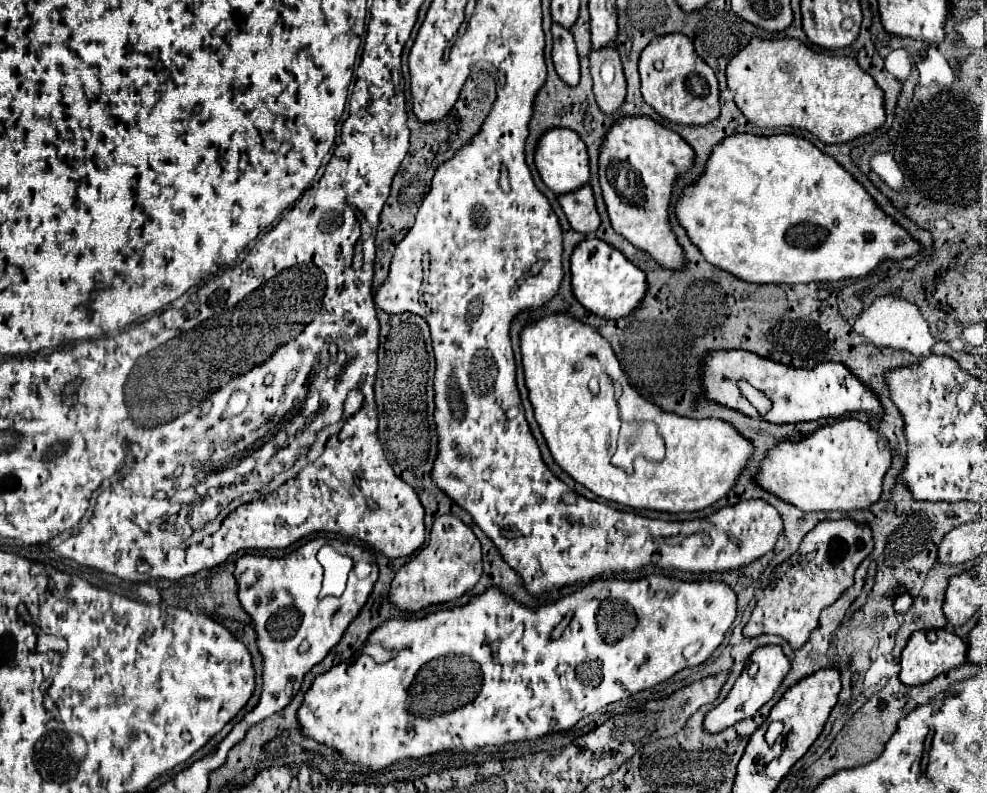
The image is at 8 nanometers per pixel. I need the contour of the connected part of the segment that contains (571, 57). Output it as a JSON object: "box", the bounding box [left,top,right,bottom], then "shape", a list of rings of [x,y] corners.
{"box":[552,23,580,85],"shape":[[[552,23],[552,61],[560,79],[568,85],[576,85],[580,79],[580,65],[576,55],[576,43],[570,29],[562,29],[562,25]]]}

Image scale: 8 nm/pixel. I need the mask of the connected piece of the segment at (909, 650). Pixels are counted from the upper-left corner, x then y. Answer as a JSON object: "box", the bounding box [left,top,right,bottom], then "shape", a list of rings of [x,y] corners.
{"box":[900,629,968,685],"shape":[[[946,629],[936,631],[916,631],[908,639],[908,645],[904,647],[904,653],[900,655],[900,681],[904,685],[922,685],[932,681],[934,677],[962,665],[966,661],[966,649],[968,645],[954,633]]]}

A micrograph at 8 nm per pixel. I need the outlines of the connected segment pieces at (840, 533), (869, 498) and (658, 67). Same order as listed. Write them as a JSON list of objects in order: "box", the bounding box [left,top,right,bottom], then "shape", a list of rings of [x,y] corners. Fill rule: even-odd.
[{"box":[744,519,874,649],"shape":[[[826,519],[816,523],[816,527],[802,539],[798,551],[774,569],[770,585],[764,589],[744,627],[744,635],[760,637],[772,633],[788,641],[792,649],[800,649],[808,641],[810,631],[818,625],[820,611],[854,585],[854,571],[872,549],[874,539],[868,525],[860,525],[852,519]]]},{"box":[752,419,890,511],"shape":[[[840,419],[818,427],[800,441],[778,441],[772,449],[768,449],[768,455],[762,459],[758,473],[752,477],[752,481],[774,497],[778,495],[782,501],[798,505],[798,509],[802,511],[866,509],[880,499],[882,479],[890,469],[890,463],[890,445],[882,433],[876,433],[876,429],[858,419]]]},{"box":[640,33,720,125],"shape":[[[670,33],[650,41],[640,53],[640,79],[644,101],[664,119],[678,125],[706,125],[720,115],[718,79],[694,51],[694,45],[682,33]]]}]

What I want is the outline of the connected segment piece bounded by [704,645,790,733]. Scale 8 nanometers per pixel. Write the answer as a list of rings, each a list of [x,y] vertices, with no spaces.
[[[768,645],[768,647],[758,647],[750,661],[748,667],[742,671],[742,675],[736,679],[732,691],[728,693],[728,697],[714,707],[712,711],[706,713],[704,717],[704,731],[706,733],[720,733],[724,729],[728,729],[732,723],[738,723],[746,717],[752,717],[766,701],[772,699],[774,691],[780,687],[782,679],[786,677],[786,673],[790,671],[790,663],[786,659],[786,655],[782,653],[782,649],[778,645]]]

